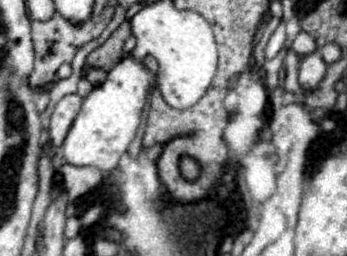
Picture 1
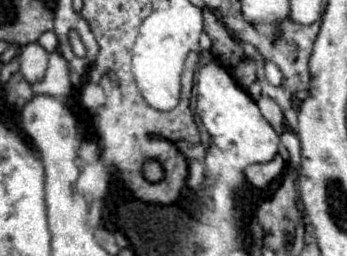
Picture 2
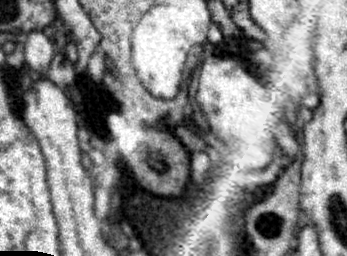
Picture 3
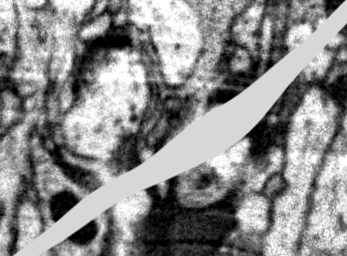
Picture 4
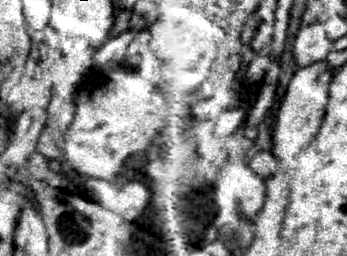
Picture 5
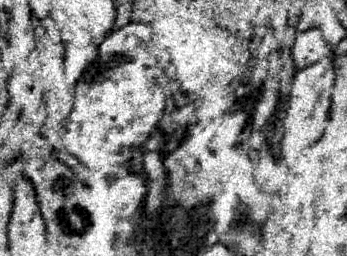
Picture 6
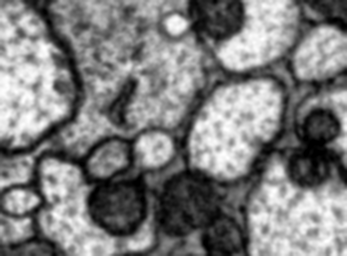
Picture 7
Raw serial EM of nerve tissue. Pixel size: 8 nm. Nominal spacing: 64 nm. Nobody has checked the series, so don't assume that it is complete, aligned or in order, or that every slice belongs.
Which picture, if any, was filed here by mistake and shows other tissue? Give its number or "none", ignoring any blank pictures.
7

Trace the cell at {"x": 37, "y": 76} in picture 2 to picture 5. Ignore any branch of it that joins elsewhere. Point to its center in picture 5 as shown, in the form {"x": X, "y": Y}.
{"x": 311, "y": 47}

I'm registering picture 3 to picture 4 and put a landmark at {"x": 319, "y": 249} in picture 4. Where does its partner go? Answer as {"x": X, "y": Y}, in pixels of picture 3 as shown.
{"x": 43, "y": 224}

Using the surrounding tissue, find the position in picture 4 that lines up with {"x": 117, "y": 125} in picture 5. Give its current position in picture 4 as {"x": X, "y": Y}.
{"x": 112, "y": 106}

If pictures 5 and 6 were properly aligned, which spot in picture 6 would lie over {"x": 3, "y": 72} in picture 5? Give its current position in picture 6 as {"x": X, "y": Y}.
{"x": 5, "y": 67}

